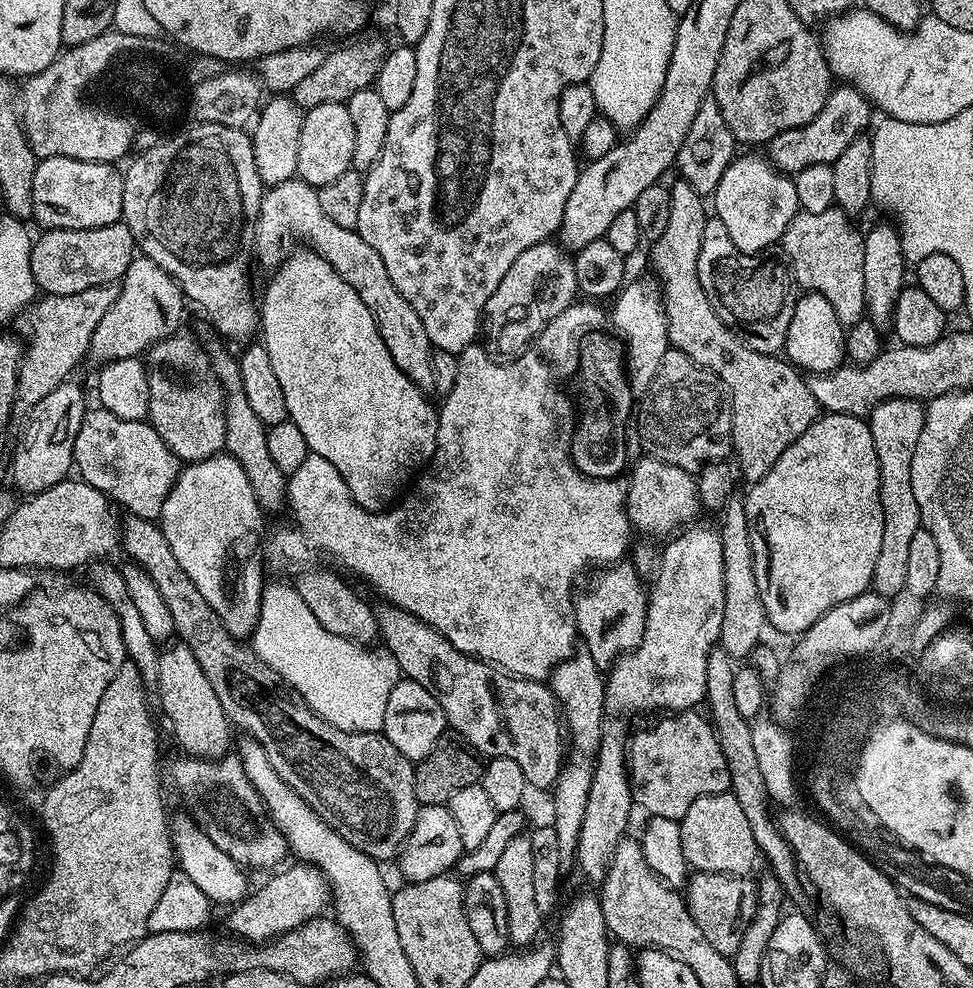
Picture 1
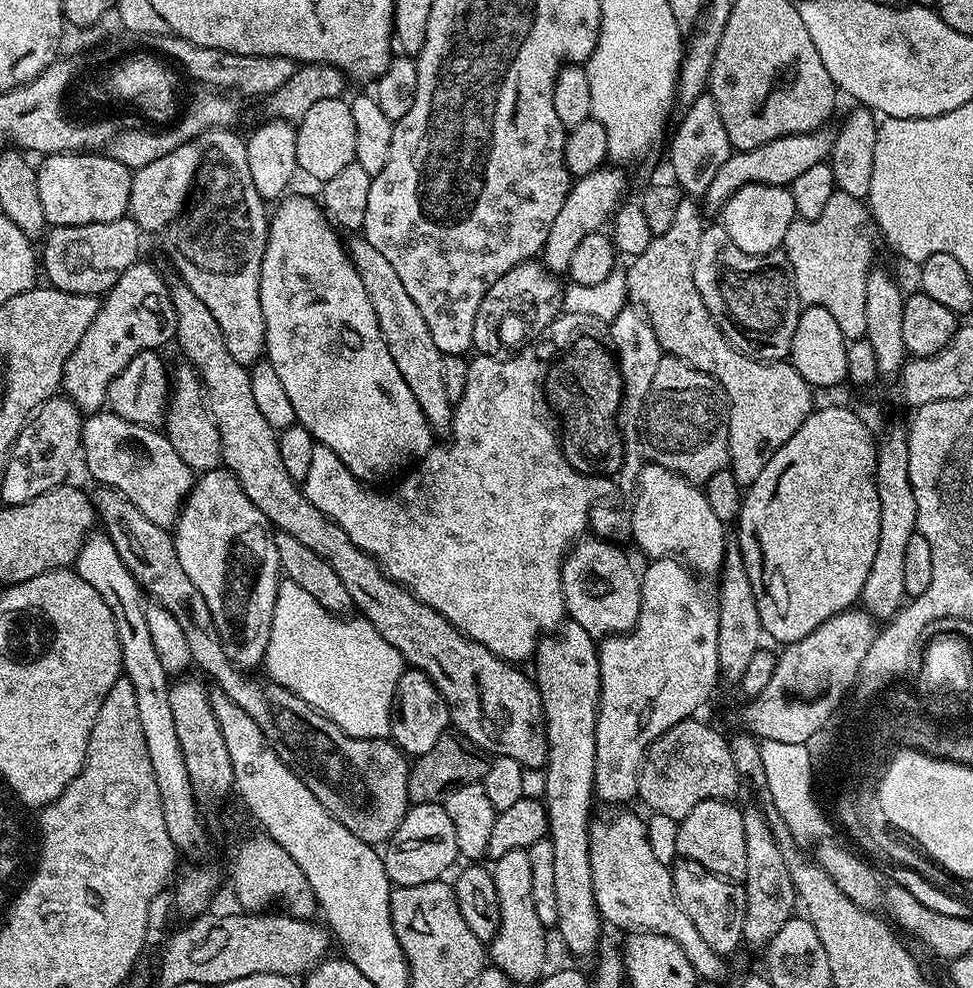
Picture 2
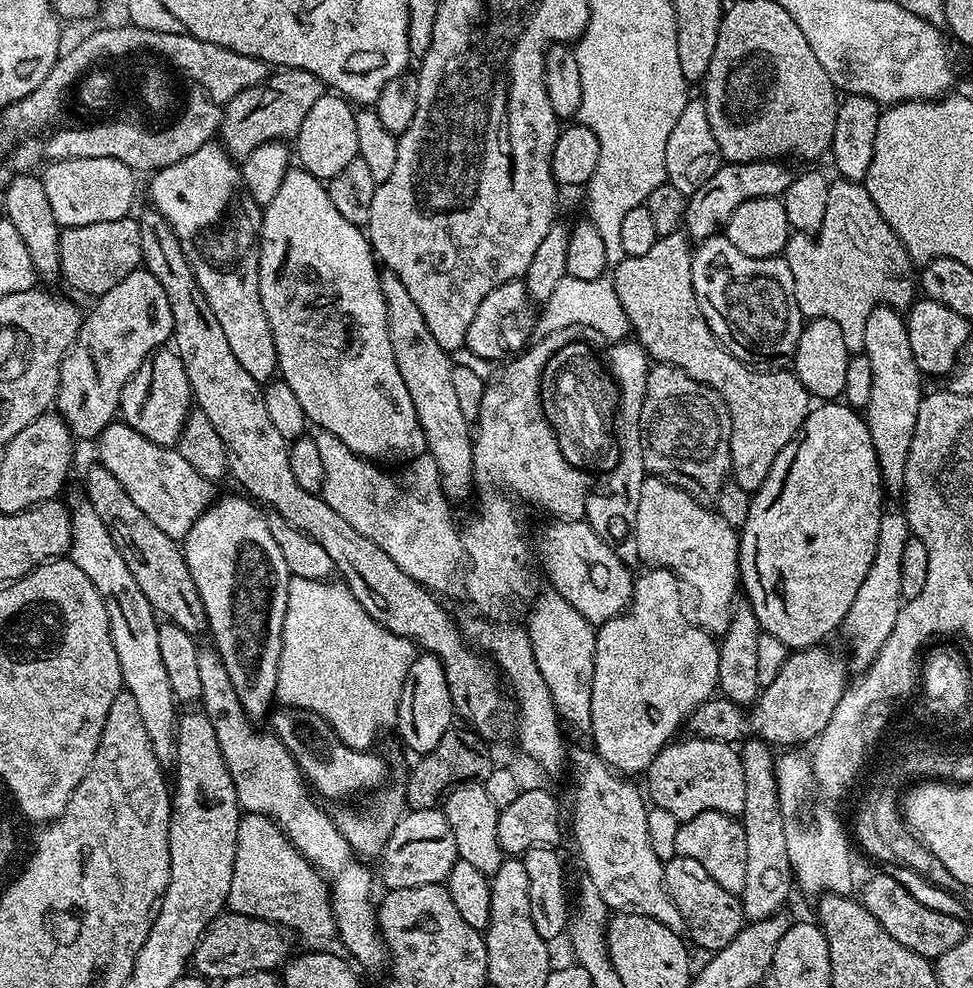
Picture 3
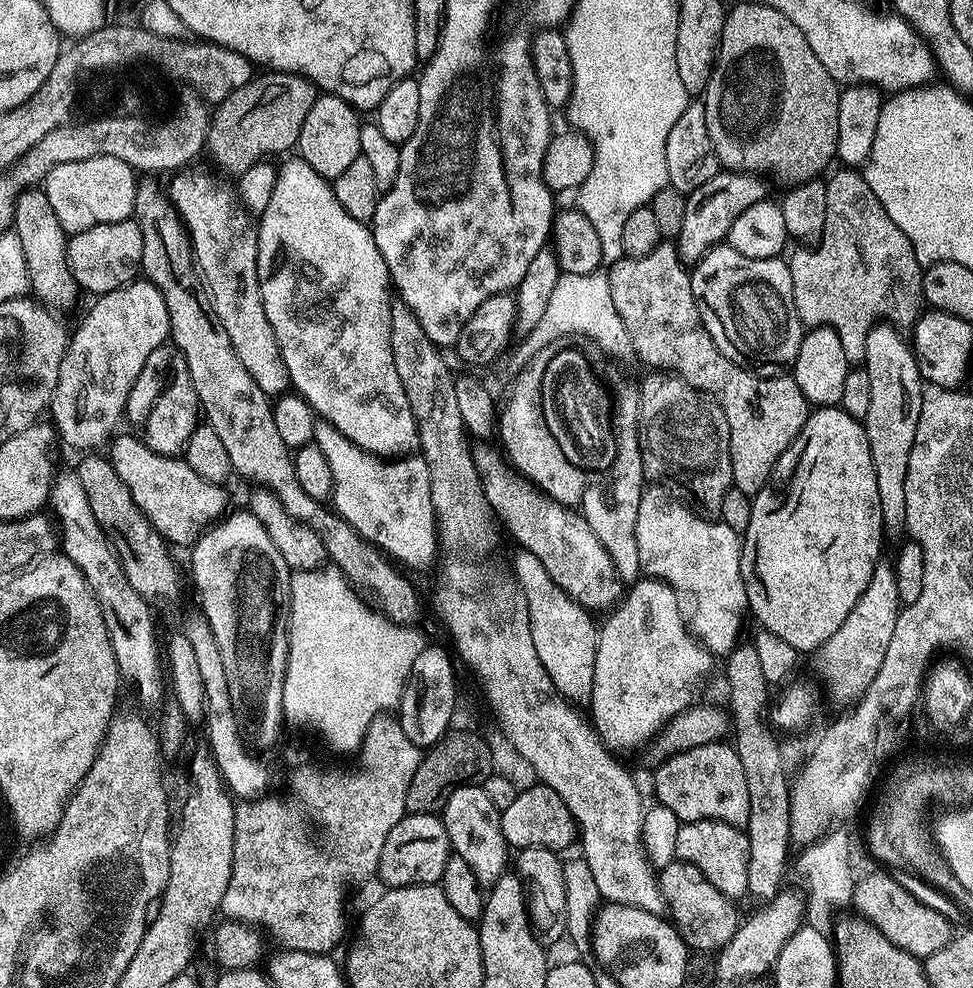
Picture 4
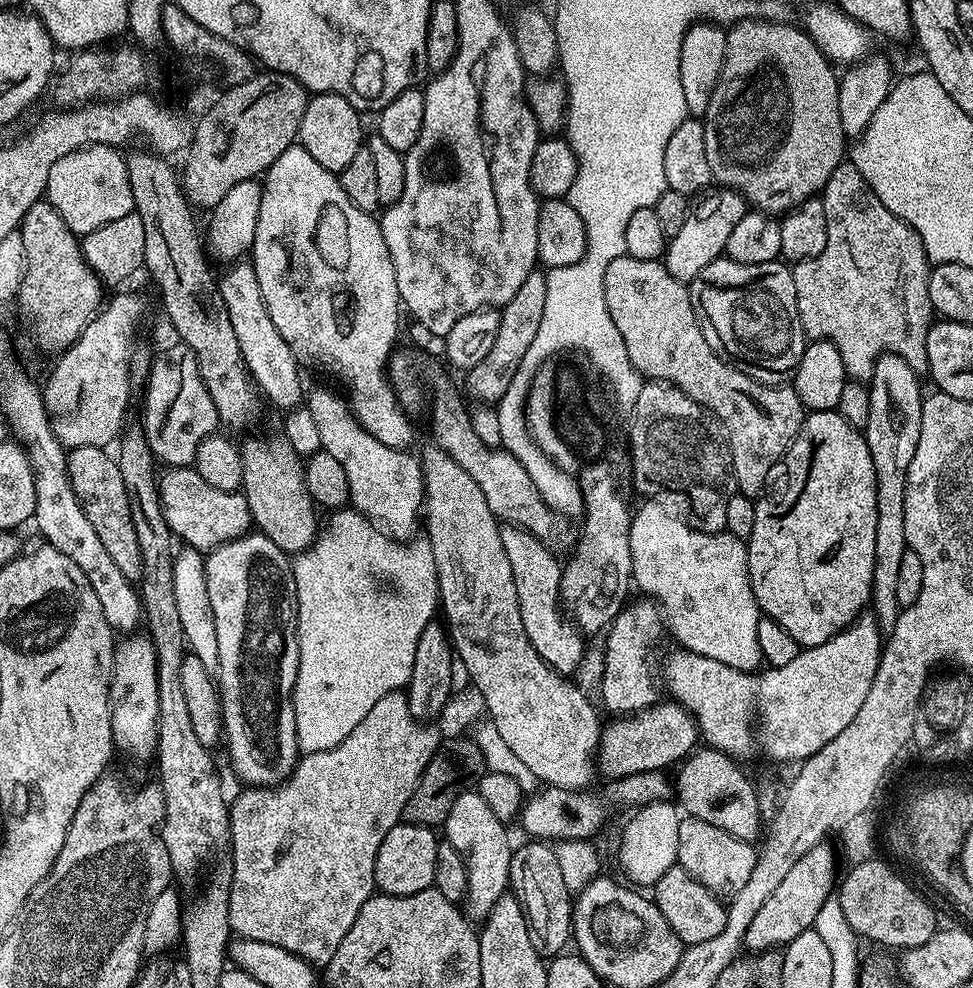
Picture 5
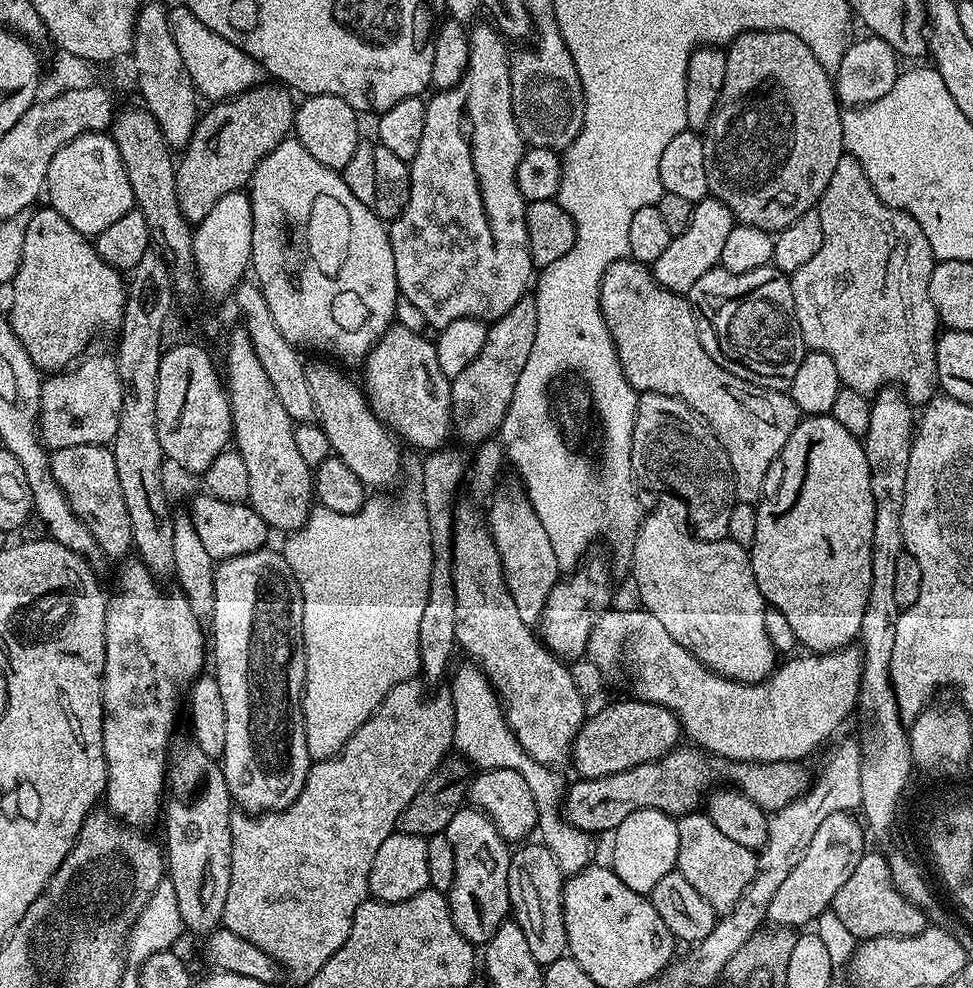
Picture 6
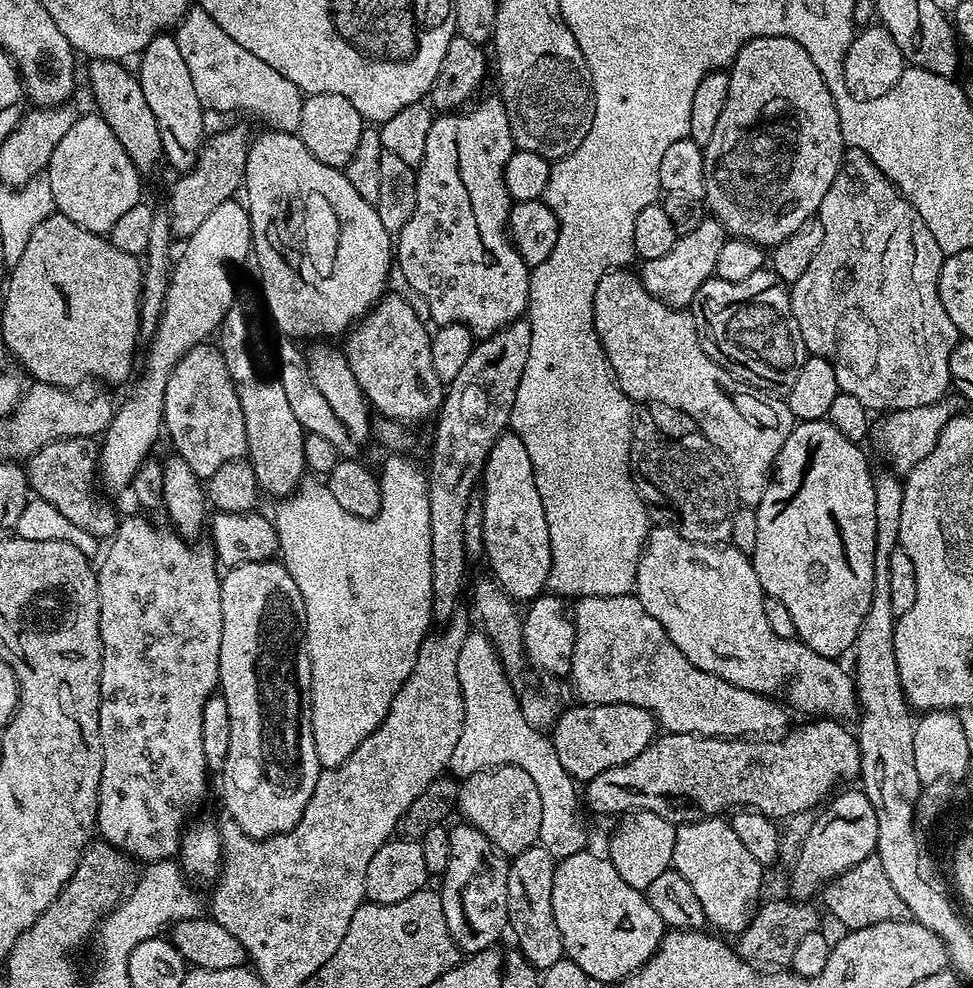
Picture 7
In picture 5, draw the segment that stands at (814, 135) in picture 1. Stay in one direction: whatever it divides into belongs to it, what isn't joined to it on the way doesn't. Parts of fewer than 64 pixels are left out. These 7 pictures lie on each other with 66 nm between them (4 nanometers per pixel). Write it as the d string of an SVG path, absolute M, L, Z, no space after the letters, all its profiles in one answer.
M716 186L705 191L691 205L691 214L686 218L686 226L682 226L679 234L668 241L662 262L668 267L670 274L674 274L674 278L679 280L691 282L699 272L706 270L706 266L710 266L710 262L721 259L725 255L724 247L726 242L730 242L730 233L734 226L742 222L749 210L748 201L733 188Z

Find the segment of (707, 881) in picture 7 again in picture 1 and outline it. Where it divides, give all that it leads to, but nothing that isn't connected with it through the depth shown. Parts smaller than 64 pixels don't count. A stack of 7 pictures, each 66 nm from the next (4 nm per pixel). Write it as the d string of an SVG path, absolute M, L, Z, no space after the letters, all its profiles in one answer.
M731 791L698 798L679 821L682 853L689 869L698 872L717 872L727 876L748 876L758 860L754 832L746 820L741 803Z

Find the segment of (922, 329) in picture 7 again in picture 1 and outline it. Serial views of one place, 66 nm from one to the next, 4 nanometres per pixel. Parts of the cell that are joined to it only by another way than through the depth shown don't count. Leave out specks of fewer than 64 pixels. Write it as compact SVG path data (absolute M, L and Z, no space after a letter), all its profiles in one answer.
M838 206L822 210L822 214L810 214L803 210L796 213L790 226L786 226L782 241L782 252L790 261L794 280L804 292L817 292L834 306L834 314L838 314L841 324L857 324L865 315L866 301L864 298L864 283L862 282L862 250L864 237L861 229L856 229L848 213Z

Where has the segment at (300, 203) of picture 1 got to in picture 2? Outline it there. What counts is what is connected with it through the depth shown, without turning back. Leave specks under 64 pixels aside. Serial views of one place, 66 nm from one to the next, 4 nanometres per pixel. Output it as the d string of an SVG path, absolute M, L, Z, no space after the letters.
M356 239L350 244L352 265L358 270L362 284L370 294L382 330L382 338L390 350L390 358L394 358L398 374L406 378L406 386L410 386L414 402L422 406L422 414L426 414L433 433L447 433L452 427L454 400L446 390L446 377L443 373L445 355L438 350L438 346L434 346L434 337L430 335L430 329L427 328L418 306L410 298L406 286L402 286L398 279L394 266L390 266L390 262L386 262L386 257L378 254L378 250L374 250L374 246L370 246L368 240Z

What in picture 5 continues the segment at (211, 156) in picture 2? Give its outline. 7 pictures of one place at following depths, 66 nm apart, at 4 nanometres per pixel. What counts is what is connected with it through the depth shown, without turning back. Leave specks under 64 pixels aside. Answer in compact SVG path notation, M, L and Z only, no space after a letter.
M236 262L225 268L228 269L224 277L219 277L218 287L226 314L230 314L230 326L234 326L234 334L238 334L238 346L248 375L267 403L269 400L276 408L291 410L306 396L306 387L300 381L301 365L296 363L290 346L286 346L286 338L278 334L278 326L270 322L266 302L262 302L262 290L258 290L258 274L254 274L251 263Z

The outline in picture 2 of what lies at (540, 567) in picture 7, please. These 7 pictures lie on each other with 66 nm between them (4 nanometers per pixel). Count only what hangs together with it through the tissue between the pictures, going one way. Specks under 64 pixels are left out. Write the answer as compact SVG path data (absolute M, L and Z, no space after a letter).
M565 622L560 625L555 634L548 634L541 639L536 645L536 655L534 657L534 665L536 664L536 672L534 671L534 683L540 689L540 705L544 707L543 723L546 725L546 739L548 741L548 763L544 776L544 796L542 795L542 803L545 810L548 811L548 834L547 839L552 841L554 846L554 895L558 897L558 922L555 926L555 931L560 932L560 940L573 952L576 956L591 957L596 951L596 942L601 939L602 921L600 913L596 911L596 899L594 898L594 886L592 885L592 871L590 870L590 854L588 853L588 833L590 831L590 819L588 815L592 812L592 804L594 805L594 762L596 761L596 719L598 718L598 706L600 705L600 654L598 651L597 641L593 640L590 633L582 630L582 626L571 622Z

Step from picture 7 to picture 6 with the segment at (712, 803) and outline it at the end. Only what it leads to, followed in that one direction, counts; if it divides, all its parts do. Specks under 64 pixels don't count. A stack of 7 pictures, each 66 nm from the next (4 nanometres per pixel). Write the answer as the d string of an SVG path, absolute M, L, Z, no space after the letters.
M677 746L662 758L651 760L642 766L634 766L630 770L622 770L618 774L593 780L580 778L575 781L577 784L569 783L562 801L563 815L568 823L578 830L608 834L615 830L628 814L639 808L664 811L675 818L695 812L701 807L705 793L721 782L735 786L769 814L790 806L808 790L810 772L808 776L807 770L803 768L805 765L795 760L779 760L765 764L733 762L717 758L695 746L684 747Z

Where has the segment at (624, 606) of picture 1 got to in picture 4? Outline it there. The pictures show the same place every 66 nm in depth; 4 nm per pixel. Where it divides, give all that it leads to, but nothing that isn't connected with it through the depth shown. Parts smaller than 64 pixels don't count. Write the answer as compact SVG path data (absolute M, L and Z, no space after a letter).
M476 448L474 455L476 458L476 469L480 472L480 481L484 484L484 492L488 495L488 501L492 507L492 515L502 525L503 531L513 536L520 543L519 547L523 551L534 554L542 566L546 566L546 572L562 590L572 600L577 600L586 609L597 610L596 608L609 609L621 599L620 576L615 562L610 558L610 554L598 542L594 530L586 522L586 518L579 511L573 510L567 504L561 504L559 499L549 496L540 491L531 480L525 478L519 471L516 472L511 463L499 451L492 448Z

